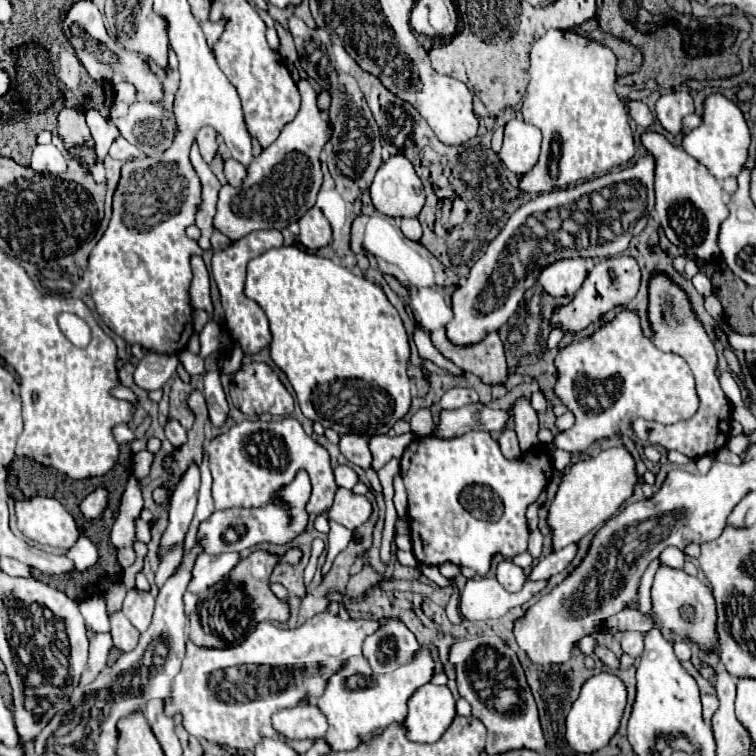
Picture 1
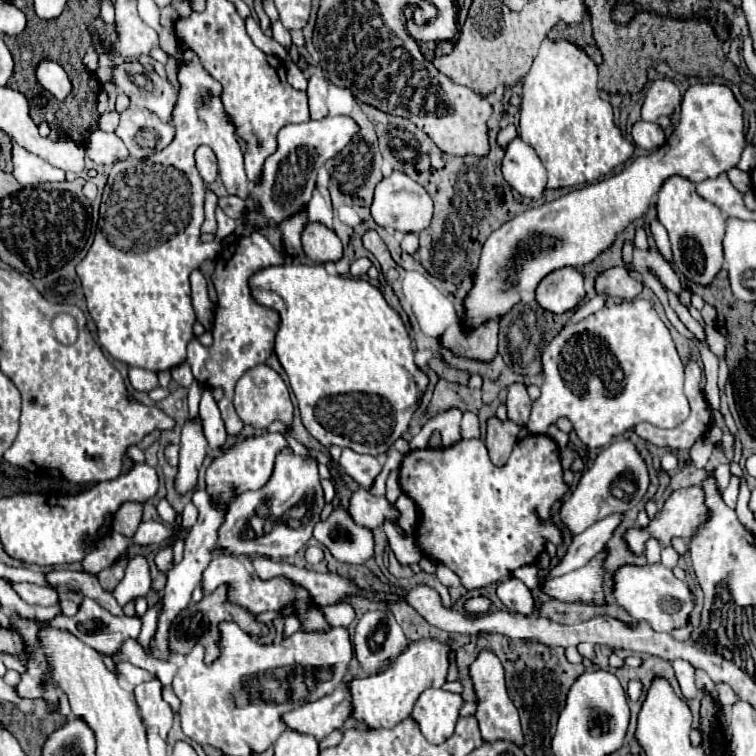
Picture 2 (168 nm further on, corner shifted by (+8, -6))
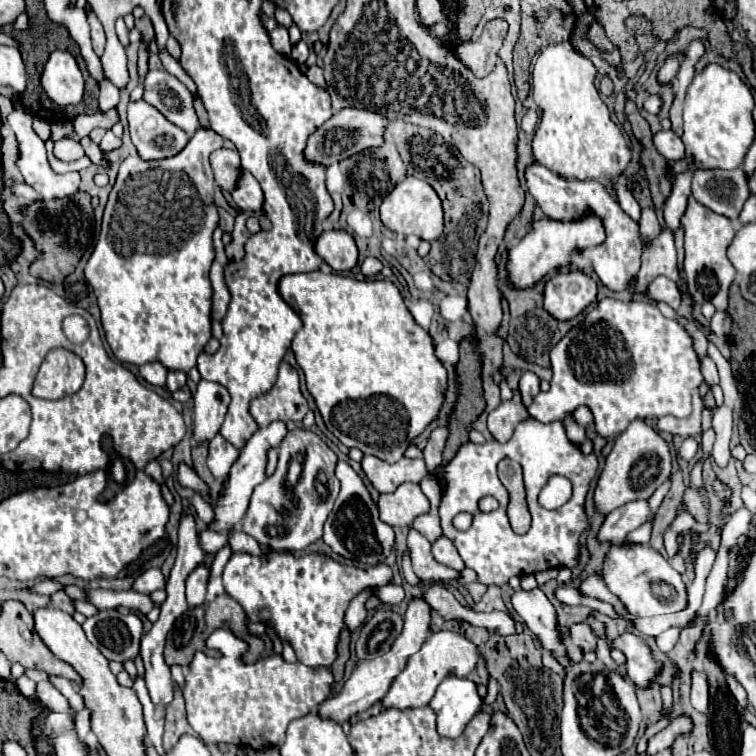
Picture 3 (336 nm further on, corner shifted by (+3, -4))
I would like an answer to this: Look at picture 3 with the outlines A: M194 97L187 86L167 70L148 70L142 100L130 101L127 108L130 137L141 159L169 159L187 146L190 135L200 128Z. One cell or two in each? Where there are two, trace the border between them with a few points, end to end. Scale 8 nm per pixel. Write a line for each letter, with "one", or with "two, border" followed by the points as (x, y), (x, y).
A: two, border (142, 99), (154, 105), (171, 122), (190, 134)

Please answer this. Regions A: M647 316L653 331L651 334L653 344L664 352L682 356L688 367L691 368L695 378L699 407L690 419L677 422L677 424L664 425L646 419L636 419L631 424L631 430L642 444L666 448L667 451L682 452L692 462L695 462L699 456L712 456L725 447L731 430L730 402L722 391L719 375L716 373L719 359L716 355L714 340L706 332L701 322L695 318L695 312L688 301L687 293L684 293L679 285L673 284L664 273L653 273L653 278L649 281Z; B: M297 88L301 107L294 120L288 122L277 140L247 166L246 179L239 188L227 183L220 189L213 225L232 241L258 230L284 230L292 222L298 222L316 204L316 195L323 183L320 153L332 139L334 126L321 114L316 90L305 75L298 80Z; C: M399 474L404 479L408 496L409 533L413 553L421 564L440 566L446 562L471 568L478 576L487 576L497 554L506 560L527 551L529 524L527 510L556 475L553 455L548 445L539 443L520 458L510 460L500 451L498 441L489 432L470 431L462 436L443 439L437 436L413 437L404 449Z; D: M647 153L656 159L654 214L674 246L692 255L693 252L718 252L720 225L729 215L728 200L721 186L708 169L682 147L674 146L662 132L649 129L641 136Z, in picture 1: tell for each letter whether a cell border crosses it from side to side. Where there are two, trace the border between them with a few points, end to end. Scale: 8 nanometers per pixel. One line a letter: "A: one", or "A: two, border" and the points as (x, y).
A: one
B: one
C: one
D: one

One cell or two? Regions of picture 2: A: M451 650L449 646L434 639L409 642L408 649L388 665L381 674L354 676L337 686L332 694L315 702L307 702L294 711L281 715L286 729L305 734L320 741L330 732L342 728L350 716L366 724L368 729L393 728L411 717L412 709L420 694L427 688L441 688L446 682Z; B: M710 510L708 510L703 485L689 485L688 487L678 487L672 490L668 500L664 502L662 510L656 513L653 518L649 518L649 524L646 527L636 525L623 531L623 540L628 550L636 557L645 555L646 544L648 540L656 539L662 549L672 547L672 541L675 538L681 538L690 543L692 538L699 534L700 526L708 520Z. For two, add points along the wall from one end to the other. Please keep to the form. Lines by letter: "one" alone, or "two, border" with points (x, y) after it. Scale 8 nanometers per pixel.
A: two, border (345, 683), (344, 686), (348, 692), (351, 715)
B: one

